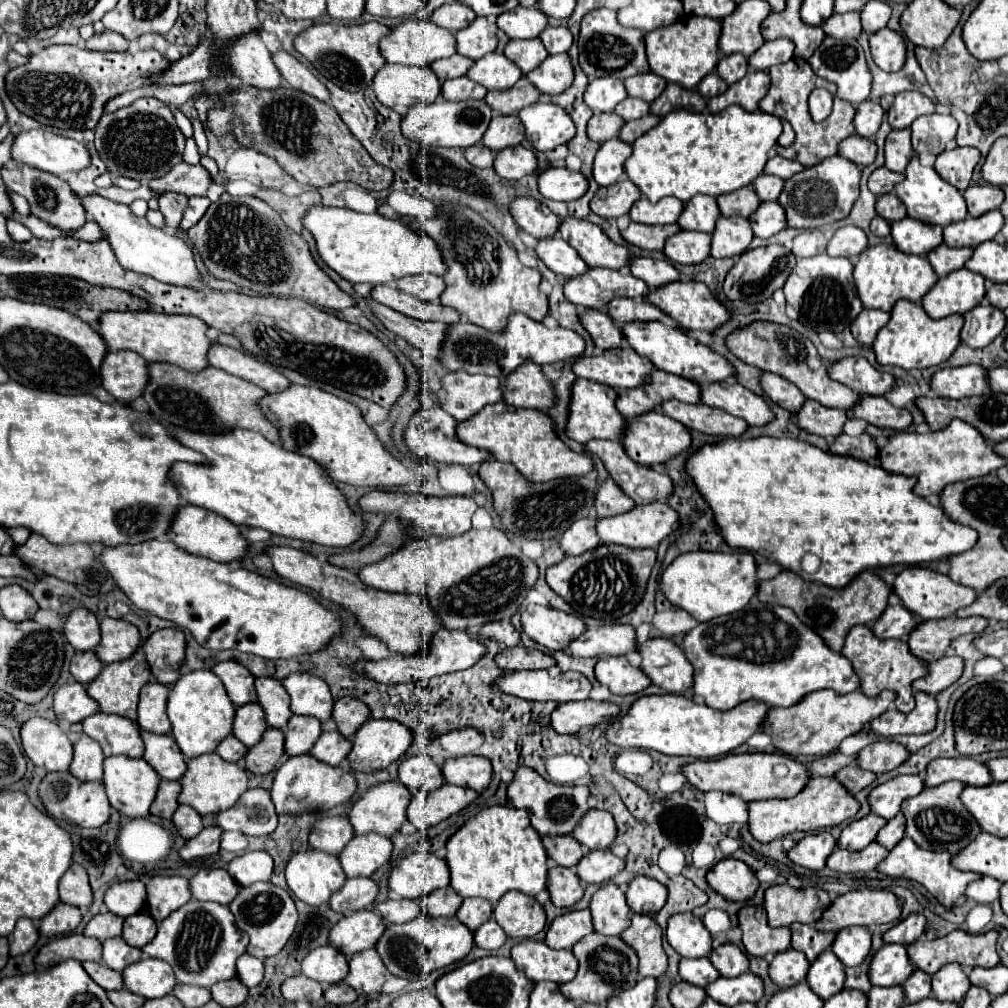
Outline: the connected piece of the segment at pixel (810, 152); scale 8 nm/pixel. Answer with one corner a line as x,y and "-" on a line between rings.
794,57
790,59
788,63
782,63
782,65
776,65
770,69
770,77
772,77
772,85
770,85
770,91
768,95
760,101
760,111
764,113
770,113
770,115
776,115
780,117
782,121
788,121
796,133
796,141
792,147
788,149
778,149
778,153
786,159
794,159
794,161
800,161
802,165
810,167
810,165
818,165
820,161
824,161
826,157
832,157
838,153
838,143
850,135
854,135
854,115
856,115
856,109
846,103
846,101
840,101
836,95
834,95
834,107
832,107
832,113
822,121
822,123
816,123
812,121
810,113
808,113
808,95
810,91
818,89
818,87
826,87
830,93
836,93
836,85
820,79
808,65
808,61
800,59
800,57

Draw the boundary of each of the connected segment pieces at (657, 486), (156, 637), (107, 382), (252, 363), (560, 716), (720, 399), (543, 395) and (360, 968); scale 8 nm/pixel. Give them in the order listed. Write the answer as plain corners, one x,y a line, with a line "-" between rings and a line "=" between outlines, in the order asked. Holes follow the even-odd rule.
588,441
588,445
584,445
588,453
596,455
608,475
614,479
614,483
636,503
636,505
642,505
642,503
654,503
654,501
666,501
670,495
672,495
672,481
668,475
664,473
658,473
646,465
640,465
640,463
634,463
632,459
628,459
628,455
624,453
622,445
618,441
-
640,489
642,489
642,495
640,495
=
176,627
158,629
144,643
144,653
154,679
160,685
172,687
180,679
180,667
184,663
186,637
=
114,351
106,353
100,377
102,387
122,403
132,403
148,383
146,361
134,351
=
214,343
212,349
208,349
208,363
212,367
224,369
230,375
250,381
268,393
284,391
290,385
290,381
282,373
278,373
274,367
260,363
256,357
244,351
238,351
220,343
=
568,701
552,711
552,727
558,733
576,733
584,727
606,723
618,717
618,705
606,701
=
718,381
700,387
700,403
724,409
730,415
744,419
748,425
766,425
772,419
766,401
736,381
=
524,363
506,379
500,379
502,401
512,407
536,407
546,411
554,403
550,379
542,375
540,365
=
368,949
362,953
352,955
350,959
350,973
344,979
350,987
354,987
358,993
366,995
380,995
382,985
390,977
388,969
384,969
384,961
380,961
380,955
376,949

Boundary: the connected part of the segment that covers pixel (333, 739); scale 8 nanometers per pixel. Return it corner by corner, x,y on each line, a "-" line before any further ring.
328,731
320,735
316,745
310,749
310,755
318,757
328,765
340,765
344,759
348,759
350,751
352,751
350,739
340,737
338,731

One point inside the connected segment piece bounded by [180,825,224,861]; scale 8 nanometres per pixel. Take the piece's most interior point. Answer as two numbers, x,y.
207,843

